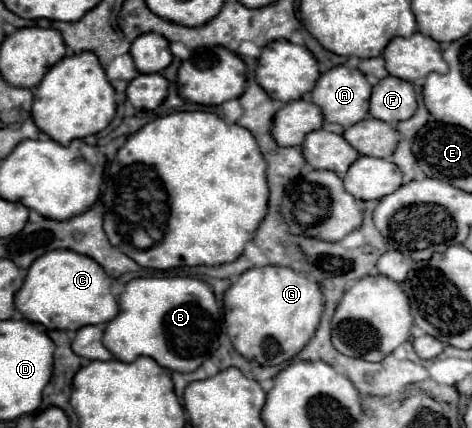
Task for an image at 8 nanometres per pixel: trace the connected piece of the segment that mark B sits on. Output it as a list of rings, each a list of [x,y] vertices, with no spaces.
[[[138,277],[126,283],[122,295],[118,297],[120,313],[108,323],[104,331],[104,347],[124,363],[134,361],[140,355],[152,357],[160,367],[170,371],[194,371],[212,353],[214,343],[220,335],[220,307],[216,303],[214,291],[208,283],[194,277]]]

